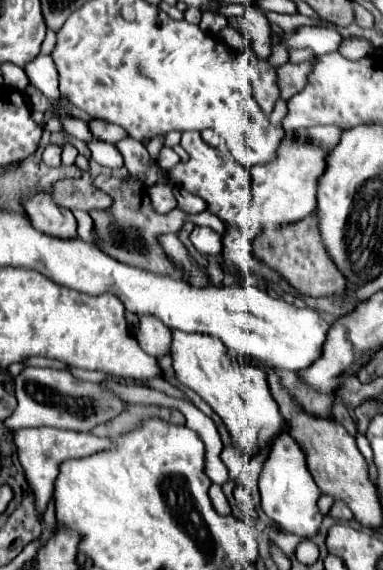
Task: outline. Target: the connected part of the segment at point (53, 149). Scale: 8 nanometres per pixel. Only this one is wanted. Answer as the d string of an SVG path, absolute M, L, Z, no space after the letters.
M50 144L45 148L42 155L42 159L44 163L48 166L59 167L61 165L61 153L61 147L54 144Z

